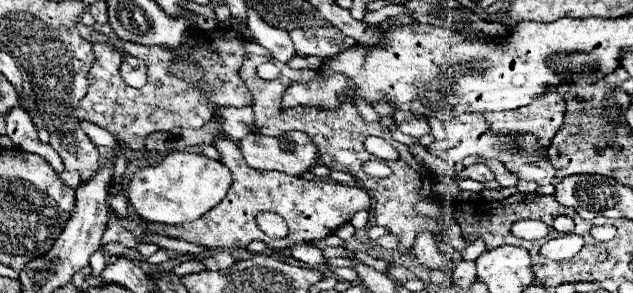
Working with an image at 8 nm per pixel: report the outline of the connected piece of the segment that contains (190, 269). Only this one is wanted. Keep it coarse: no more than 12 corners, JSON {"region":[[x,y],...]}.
{"region":[[202,257],[180,263],[172,267],[172,275],[188,275],[194,271],[202,271]]}

